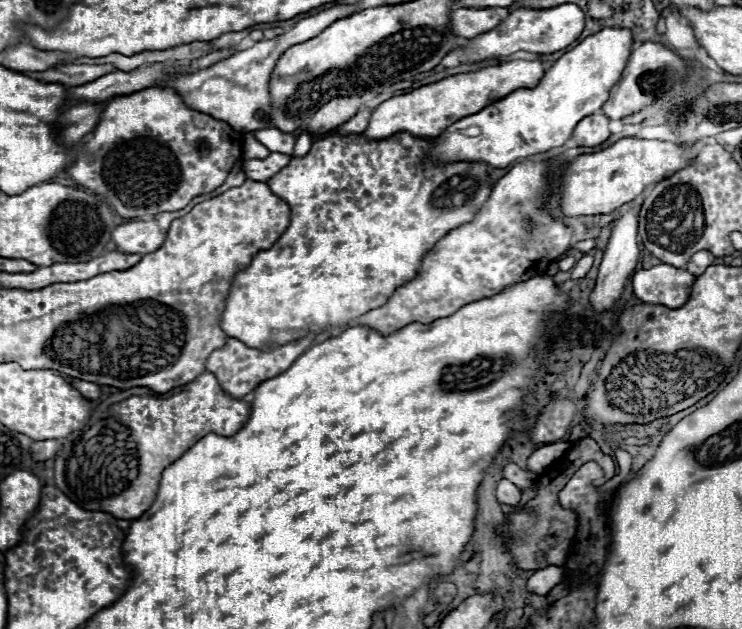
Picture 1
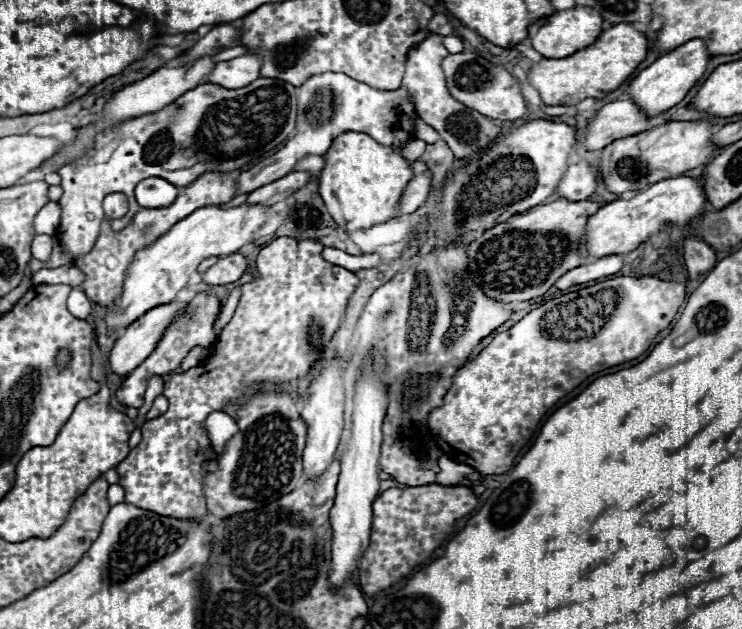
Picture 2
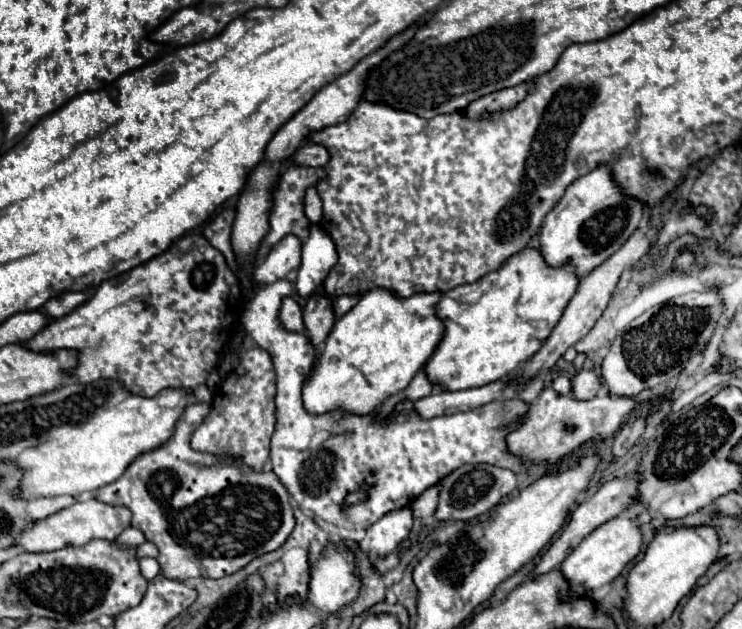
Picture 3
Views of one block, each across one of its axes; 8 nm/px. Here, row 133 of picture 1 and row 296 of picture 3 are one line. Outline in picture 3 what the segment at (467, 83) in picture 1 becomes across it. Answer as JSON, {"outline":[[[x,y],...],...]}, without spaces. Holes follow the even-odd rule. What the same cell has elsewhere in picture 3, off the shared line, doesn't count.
{"outline":[[[370,290],[362,296],[348,314],[336,320],[332,334],[318,356],[314,372],[304,384],[302,398],[306,410],[310,414],[322,414],[344,408],[354,414],[368,414],[388,396],[404,390],[424,362],[428,362],[428,354],[436,350],[436,342],[440,342],[440,334],[444,334],[444,326],[440,326],[440,318],[436,318],[436,310],[432,310],[432,306],[436,306],[436,298],[440,298],[440,294],[412,294],[412,298],[396,298],[396,294],[388,294],[388,290]]]}

